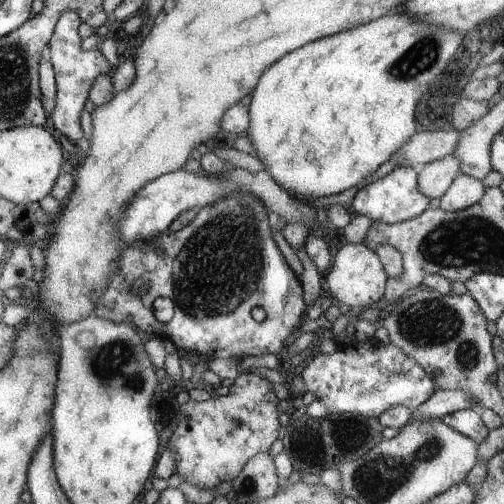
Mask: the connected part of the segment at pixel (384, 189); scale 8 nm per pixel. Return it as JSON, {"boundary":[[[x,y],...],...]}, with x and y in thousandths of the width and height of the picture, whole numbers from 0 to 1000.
{"boundary":[[[790,331],[762,353],[720,369],[698,401],[702,427],[726,429],[764,444],[798,442],[837,427],[849,415],[853,393],[831,377],[831,351],[817,331]]]}

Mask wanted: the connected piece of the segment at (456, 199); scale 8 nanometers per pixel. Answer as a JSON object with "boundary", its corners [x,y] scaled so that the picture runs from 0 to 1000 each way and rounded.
{"boundary":[[[913,345],[873,393],[873,415],[917,419],[938,411],[960,393],[960,365],[931,347]]]}

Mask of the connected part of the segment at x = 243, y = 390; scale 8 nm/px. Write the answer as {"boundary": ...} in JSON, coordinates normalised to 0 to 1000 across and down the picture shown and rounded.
{"boundary":[[[476,738],[454,772],[448,788],[429,786],[407,798],[377,794],[361,804],[353,843],[337,865],[335,881],[349,901],[347,938],[397,970],[460,954],[478,940],[496,909],[532,899],[540,879],[565,861],[565,847],[554,833],[556,794],[528,750]]]}

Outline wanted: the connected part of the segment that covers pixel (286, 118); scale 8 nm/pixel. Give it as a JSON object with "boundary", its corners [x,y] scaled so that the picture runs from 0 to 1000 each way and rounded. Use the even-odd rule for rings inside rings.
{"boundary":[[[788,16],[734,46],[629,77],[591,95],[589,101],[567,107],[542,133],[534,133],[526,141],[510,167],[510,175],[504,175],[500,183],[500,204],[488,212],[494,218],[490,270],[496,272],[504,288],[510,313],[526,329],[526,339],[536,343],[542,357],[577,389],[613,403],[627,391],[671,387],[718,361],[720,353],[734,349],[754,327],[776,317],[776,312],[817,274],[821,250],[825,250],[825,234],[821,234],[825,206],[853,179],[853,171],[865,161],[865,155],[889,133],[889,123],[899,117],[909,95],[913,95],[913,87],[917,87],[917,75],[921,75],[921,67],[913,67],[913,62],[843,46],[837,38],[812,30],[802,16]]]}

